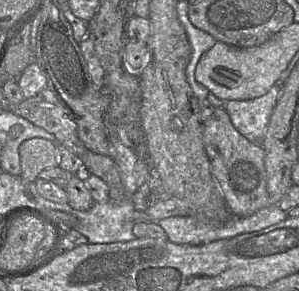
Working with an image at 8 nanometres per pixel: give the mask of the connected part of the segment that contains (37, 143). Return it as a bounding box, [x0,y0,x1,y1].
[19,137,59,182]

